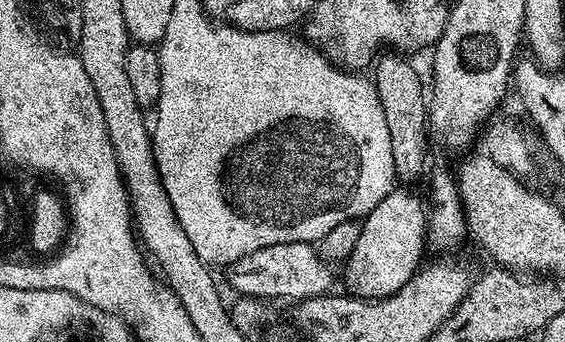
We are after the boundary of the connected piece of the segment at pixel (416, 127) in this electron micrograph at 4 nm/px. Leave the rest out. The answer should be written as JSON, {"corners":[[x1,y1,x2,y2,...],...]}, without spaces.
{"corners":[[385,51,376,58,375,64,371,69,371,80,375,88,377,88,377,94,379,95,379,103,383,103,383,119,387,119,387,132,391,135,391,159,393,160,393,176,400,179,401,177,405,181,417,181,421,177,421,172,425,169,425,133,427,134,427,89,421,86,421,77,417,74,415,66,409,62,408,56,402,55,397,51]]}

